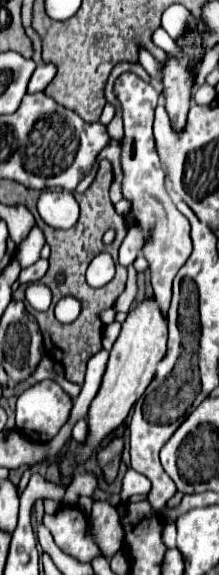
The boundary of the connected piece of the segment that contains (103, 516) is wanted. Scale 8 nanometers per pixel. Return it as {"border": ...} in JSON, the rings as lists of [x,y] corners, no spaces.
{"border":[[[96,501],[92,507],[90,523],[94,529],[94,539],[98,541],[98,549],[106,559],[112,559],[124,545],[124,531],[122,531],[122,521],[118,517],[116,507]]]}

